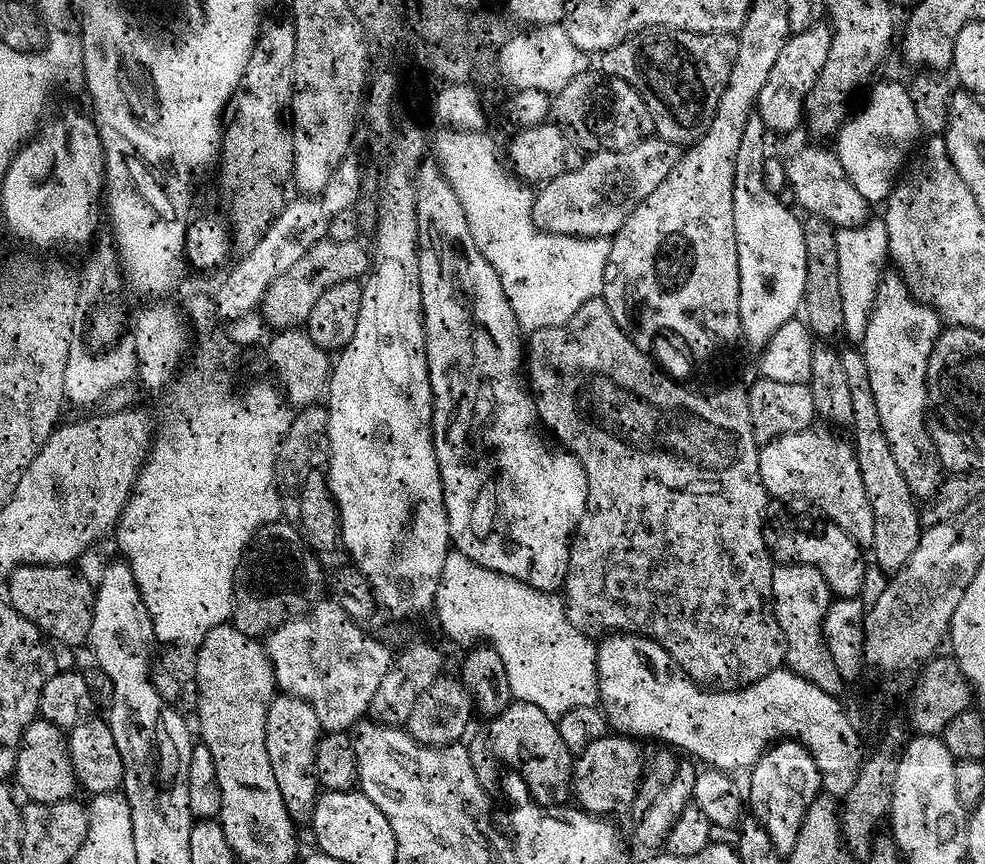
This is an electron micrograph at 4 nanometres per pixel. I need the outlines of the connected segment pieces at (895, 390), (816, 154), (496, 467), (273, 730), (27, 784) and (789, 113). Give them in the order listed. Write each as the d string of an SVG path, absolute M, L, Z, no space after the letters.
M895 271L883 273L872 316L868 319L868 329L862 341L862 351L870 378L870 390L874 390L874 402L878 402L878 418L882 418L882 430L886 430L886 442L890 442L894 462L898 462L898 470L902 470L902 478L906 478L906 486L910 486L913 497L923 502L931 501L940 491L942 483L940 459L936 456L936 447L932 444L932 435L928 432L926 419L924 420L924 412L926 416L926 409L929 407L928 363L932 346L942 331L942 320L926 304L918 300L916 302L908 292L909 287Z
M804 148L796 152L786 160L786 184L794 190L794 198L799 207L805 208L805 213L819 214L836 228L858 228L868 223L870 219L869 201L864 200L862 194L853 186L852 179L846 174L846 170L840 165L840 159L836 157L835 151L826 152L822 148Z
M451 194L445 196L445 200L433 210L432 225L429 226L428 232L426 228L422 236L423 241L428 242L428 245L423 245L422 248L422 264L427 271L428 268L432 271L432 276L421 275L420 297L424 311L424 357L428 359L428 377L432 387L432 445L440 467L440 486L444 491L448 535L455 551L461 552L475 564L500 572L504 576L512 576L532 588L552 590L555 589L555 584L557 587L564 569L568 566L568 546L584 513L584 503L588 501L586 474L582 470L582 462L578 462L576 456L560 446L551 448L544 441L545 433L539 427L532 428L532 423L535 425L538 417L533 397L522 379L522 329L514 318L514 310L510 310L510 302L502 290L502 282L494 266L486 262L486 258L472 240L470 228L464 222L464 211L459 202Z
M273 695L266 714L266 754L270 754L270 770L274 770L284 805L290 810L311 810L316 807L318 785L314 754L321 735L318 716L307 702L297 696Z
M37 718L24 731L18 750L14 780L20 783L22 791L33 804L53 804L73 799L78 792L76 771L72 765L72 755L68 753L68 736L65 729L49 720Z
M824 22L813 24L805 32L789 35L782 50L778 50L778 58L774 58L774 67L770 69L770 78L766 78L766 86L762 86L758 97L758 115L764 121L765 129L792 132L799 124L801 127L808 92L826 62L831 41L832 33Z

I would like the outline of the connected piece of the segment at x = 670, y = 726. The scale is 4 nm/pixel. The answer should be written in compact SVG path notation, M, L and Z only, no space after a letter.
M624 630L619 634L608 634L596 648L596 687L598 704L609 725L617 733L627 734L633 738L653 736L656 740L664 740L665 745L672 746L675 737L680 737L680 730L690 728L690 710L698 710L698 700L705 691L696 681L684 675L670 654L662 650L657 640L651 640L646 634L634 634Z

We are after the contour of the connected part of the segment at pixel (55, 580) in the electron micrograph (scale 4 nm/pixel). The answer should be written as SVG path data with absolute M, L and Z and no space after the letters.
M21 564L13 567L6 576L6 599L15 612L39 626L41 633L64 644L83 645L88 638L96 594L93 581L72 570L68 566L50 564Z

